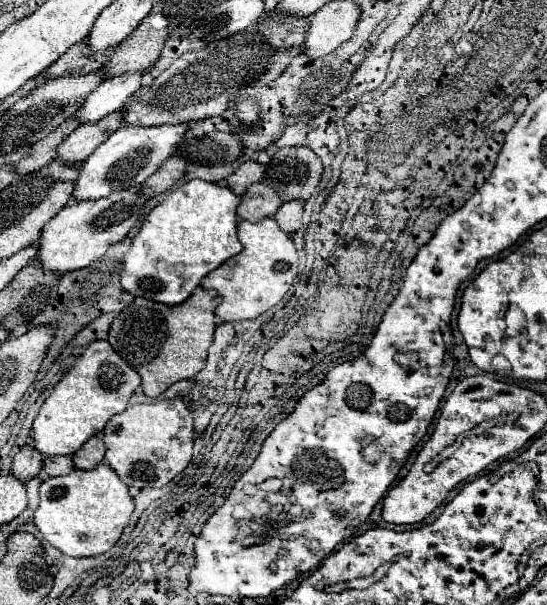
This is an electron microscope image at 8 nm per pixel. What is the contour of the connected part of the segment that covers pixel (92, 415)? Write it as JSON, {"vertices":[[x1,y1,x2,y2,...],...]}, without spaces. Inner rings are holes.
{"vertices":[[94,340,76,360,72,370,52,390,32,426,34,448,44,456,74,454,94,434,102,432,114,414,128,408,128,400,140,386,140,376,104,340]]}

